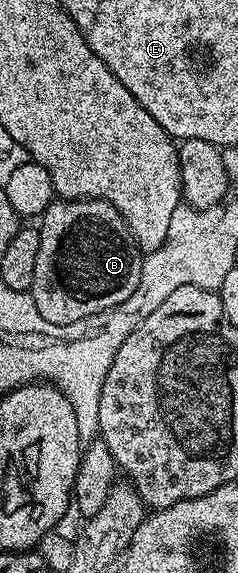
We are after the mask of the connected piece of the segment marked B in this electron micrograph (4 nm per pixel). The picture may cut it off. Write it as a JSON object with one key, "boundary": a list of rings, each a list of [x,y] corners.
{"boundary":[[[57,198],[39,216],[38,230],[38,262],[34,265],[34,285],[30,294],[38,313],[42,313],[46,321],[54,321],[58,325],[82,321],[82,317],[122,305],[122,301],[138,289],[144,255],[118,209],[106,200]]]}

